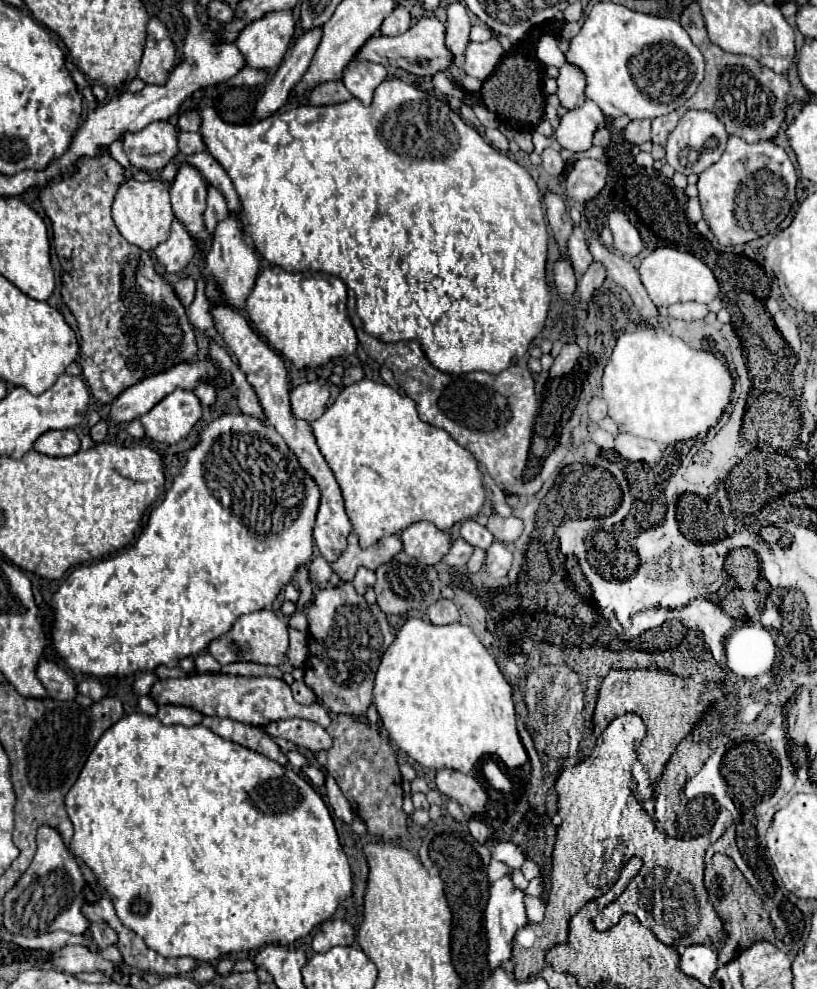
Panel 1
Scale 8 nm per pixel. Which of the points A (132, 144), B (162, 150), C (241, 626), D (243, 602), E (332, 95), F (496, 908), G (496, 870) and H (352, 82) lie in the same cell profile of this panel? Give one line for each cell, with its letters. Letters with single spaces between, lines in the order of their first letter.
A B
C
D
E
F
G
H

